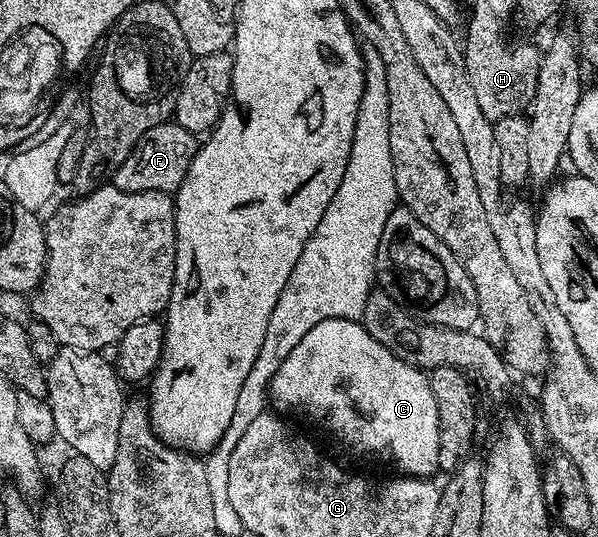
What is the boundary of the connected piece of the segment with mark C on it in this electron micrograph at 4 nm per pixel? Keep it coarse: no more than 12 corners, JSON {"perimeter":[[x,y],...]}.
{"perimeter":[[316,323],[268,401],[408,477],[438,469],[423,370]]}

